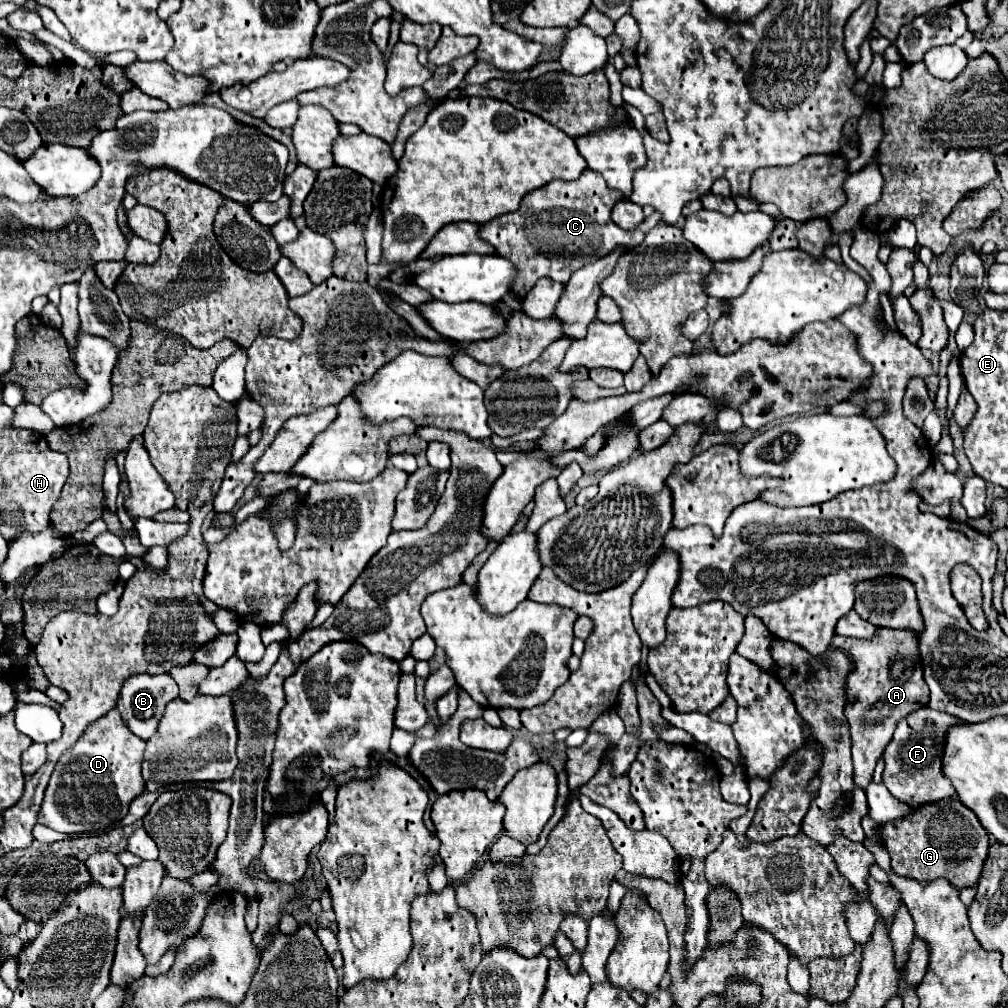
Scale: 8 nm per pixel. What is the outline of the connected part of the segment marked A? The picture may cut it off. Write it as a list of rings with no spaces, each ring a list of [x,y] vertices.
[[[880,628],[872,638],[844,638],[834,636],[832,648],[844,648],[856,660],[856,672],[848,676],[848,708],[846,718],[852,738],[854,782],[866,788],[872,780],[874,766],[890,742],[900,718],[928,704],[928,684],[924,682],[922,660],[918,650],[918,636],[912,630]]]

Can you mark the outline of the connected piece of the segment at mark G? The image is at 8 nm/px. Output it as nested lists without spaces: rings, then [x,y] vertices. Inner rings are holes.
[[[954,796],[922,804],[912,816],[880,824],[878,834],[892,858],[892,872],[918,882],[946,878],[958,890],[976,886],[988,856],[988,832],[984,832],[976,814],[970,808],[964,808]]]

